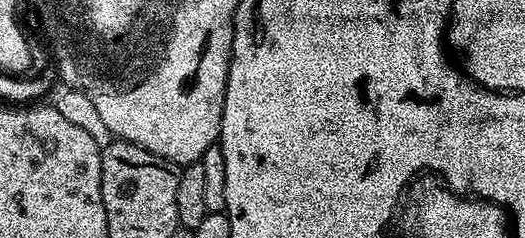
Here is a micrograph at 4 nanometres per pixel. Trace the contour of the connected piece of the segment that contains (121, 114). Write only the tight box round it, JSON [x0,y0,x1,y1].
[100,28,230,166]

